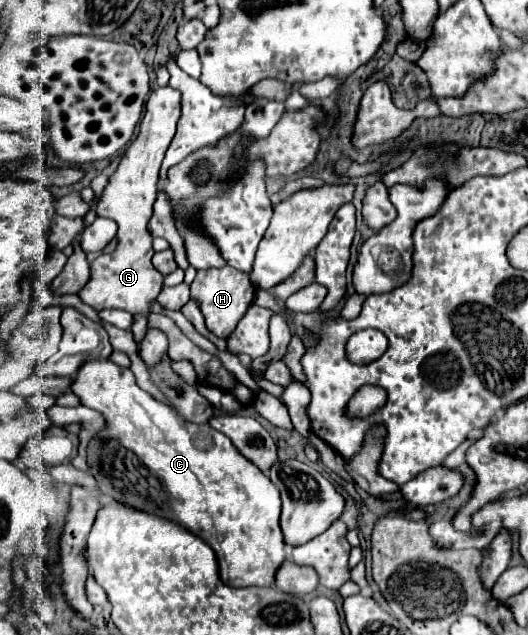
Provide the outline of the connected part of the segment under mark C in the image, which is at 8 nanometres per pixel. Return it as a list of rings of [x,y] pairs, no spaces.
[[[87,360],[77,370],[71,382],[71,392],[79,396],[83,406],[101,412],[107,422],[107,428],[101,430],[87,448],[91,466],[89,472],[97,480],[99,490],[103,490],[103,496],[177,522],[199,536],[203,542],[207,542],[207,546],[213,548],[219,562],[219,576],[227,586],[269,588],[275,584],[275,574],[285,562],[285,540],[279,528],[279,490],[253,462],[243,458],[243,454],[231,446],[227,436],[213,430],[209,424],[195,424],[185,420],[177,414],[177,410],[141,390],[129,368],[121,368],[111,360]]]

